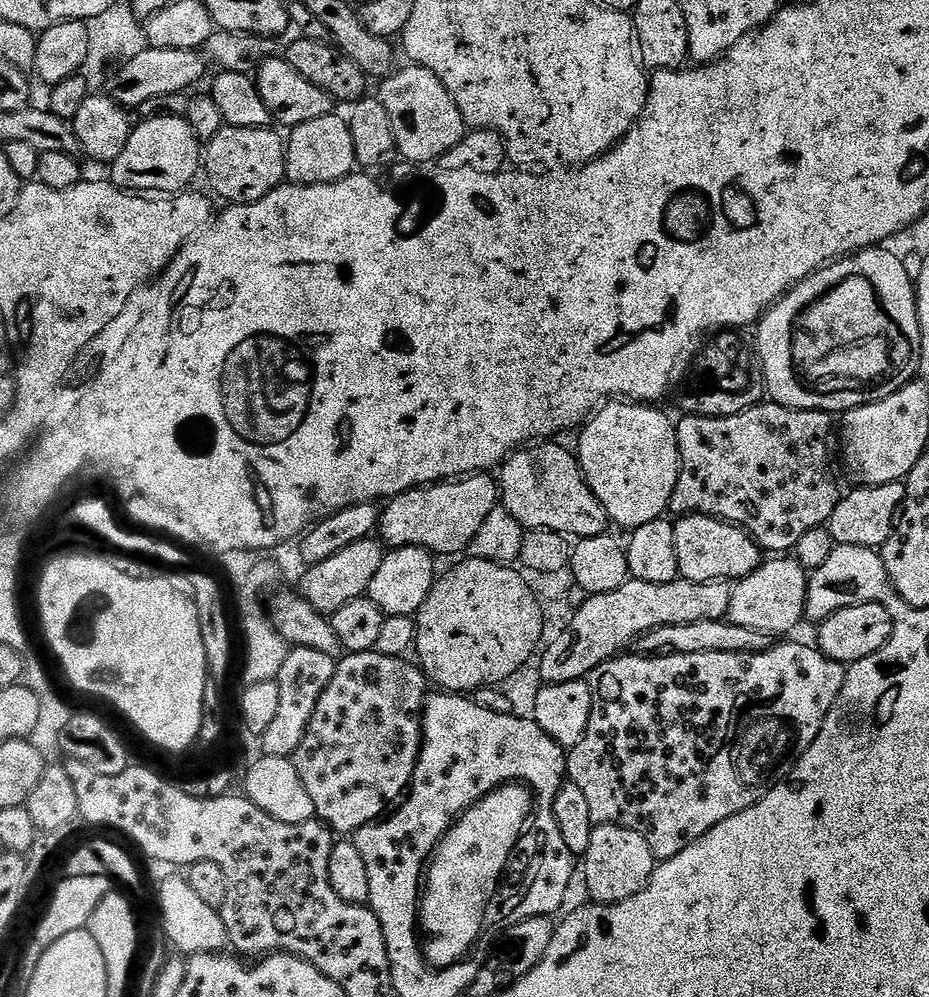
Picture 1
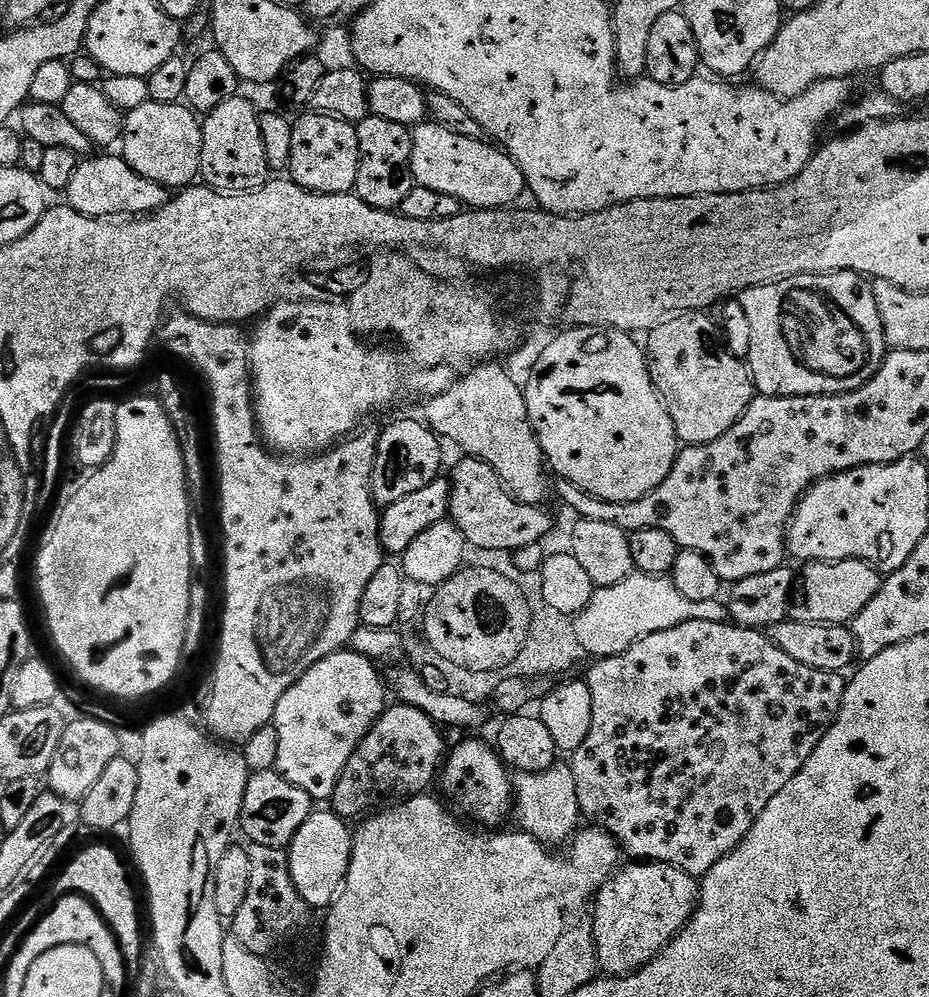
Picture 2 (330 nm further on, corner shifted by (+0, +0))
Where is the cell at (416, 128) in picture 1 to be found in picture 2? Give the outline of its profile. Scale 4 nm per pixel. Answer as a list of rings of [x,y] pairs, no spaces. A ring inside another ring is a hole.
[[[435,122],[418,124],[411,129],[411,134],[412,178],[416,184],[426,186],[426,190],[438,190],[438,194],[450,194],[450,198],[458,198],[461,206],[467,206],[472,210],[506,208],[515,205],[520,195],[525,195],[526,185],[522,170],[518,170],[518,166],[508,157],[507,151],[484,140],[462,138],[462,134],[454,134],[454,130],[446,130]]]

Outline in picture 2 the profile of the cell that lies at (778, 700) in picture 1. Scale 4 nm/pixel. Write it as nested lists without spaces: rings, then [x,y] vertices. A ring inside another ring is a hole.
[[[691,620],[658,634],[641,635],[639,642],[632,644],[622,654],[597,659],[593,664],[596,665],[586,675],[586,682],[590,686],[590,698],[594,698],[594,722],[590,726],[590,734],[586,734],[586,742],[582,742],[570,760],[581,817],[589,825],[611,834],[621,849],[626,850],[627,855],[629,852],[637,861],[673,864],[675,868],[697,878],[703,877],[744,841],[758,814],[766,810],[770,798],[774,798],[774,794],[778,794],[778,790],[782,790],[782,786],[786,786],[786,782],[790,782],[790,778],[794,778],[794,774],[806,766],[810,754],[814,754],[818,742],[822,742],[836,721],[846,687],[845,677],[841,673],[802,666],[802,662],[790,658],[786,650],[779,648],[771,635],[731,622],[719,624]]]

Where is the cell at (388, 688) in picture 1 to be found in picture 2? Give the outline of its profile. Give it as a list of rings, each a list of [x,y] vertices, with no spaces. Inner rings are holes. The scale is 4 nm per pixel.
[[[399,702],[393,705],[385,707],[376,725],[350,754],[350,762],[334,786],[330,808],[345,822],[359,821],[393,802],[427,793],[441,771],[445,733],[422,710]]]

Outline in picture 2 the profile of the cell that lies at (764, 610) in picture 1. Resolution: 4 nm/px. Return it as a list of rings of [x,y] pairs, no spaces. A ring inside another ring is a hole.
[[[834,560],[831,562],[812,562],[804,572],[804,581],[799,581],[798,592],[804,595],[800,604],[801,621],[809,624],[847,625],[878,594],[882,576],[877,569],[865,560]]]

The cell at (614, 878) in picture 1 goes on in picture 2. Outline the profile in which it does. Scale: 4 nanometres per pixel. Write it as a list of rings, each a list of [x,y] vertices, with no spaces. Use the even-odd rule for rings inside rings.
[[[632,862],[629,868],[621,867],[609,876],[594,897],[596,909],[592,912],[592,937],[596,943],[596,959],[599,967],[604,968],[609,977],[627,976],[644,967],[660,953],[672,940],[676,939],[696,913],[700,899],[700,886],[697,877],[691,876],[673,864],[655,862]]]

